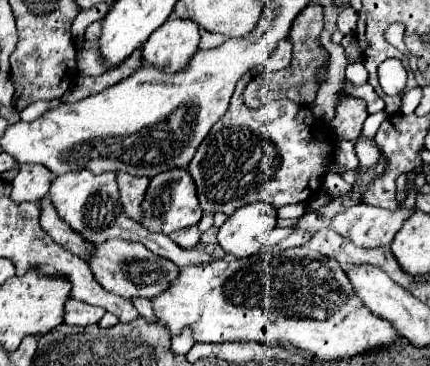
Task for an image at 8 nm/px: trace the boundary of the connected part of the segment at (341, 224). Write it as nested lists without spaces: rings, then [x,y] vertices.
[[[352,205],[330,221],[330,229],[338,231],[358,247],[384,247],[390,245],[396,231],[412,211],[414,209],[402,207],[386,211],[372,205]]]

